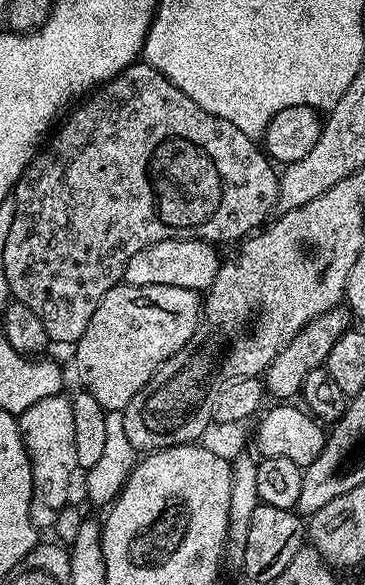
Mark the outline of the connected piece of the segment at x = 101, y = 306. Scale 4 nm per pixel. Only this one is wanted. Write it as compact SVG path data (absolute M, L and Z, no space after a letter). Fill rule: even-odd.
M122 282L109 288L107 294L103 294L103 298L95 306L95 314L91 314L91 322L87 322L87 330L83 330L83 334L77 339L77 343L72 349L72 352L74 351L73 364L77 367L78 378L81 379L80 387L89 392L91 398L95 398L95 402L99 402L99 406L105 408L106 413L125 409L127 402L131 402L131 398L135 398L135 394L139 394L139 390L143 390L143 386L147 386L147 382L157 373L157 367L163 362L167 362L167 358L175 355L191 338L191 334L195 334L197 323L201 320L202 307L203 300L198 293L183 290L179 286L131 286Z

